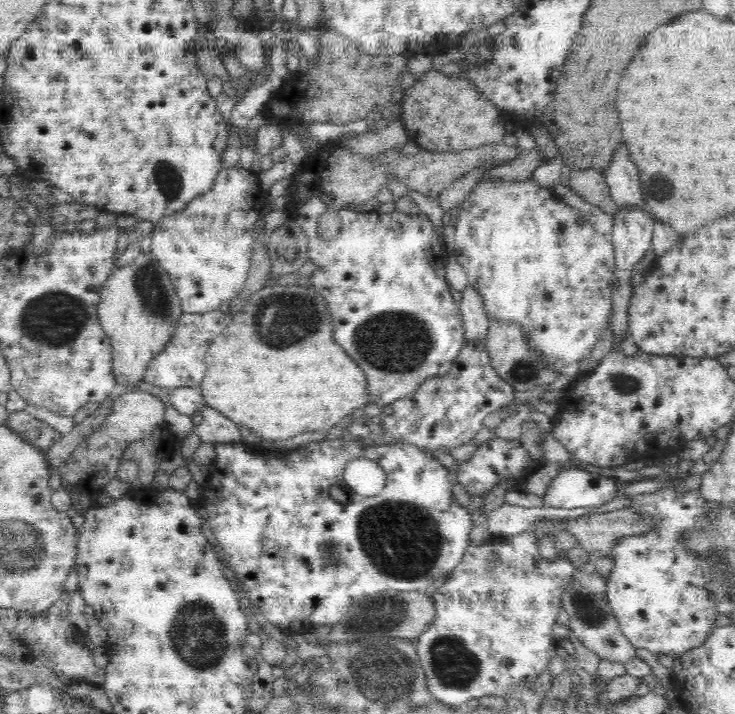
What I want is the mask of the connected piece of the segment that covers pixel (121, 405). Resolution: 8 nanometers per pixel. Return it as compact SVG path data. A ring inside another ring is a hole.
M128 390L116 394L111 410L104 422L65 460L62 466L57 468L61 478L61 488L70 492L86 492L92 505L96 505L100 496L107 495L106 484L117 478L117 470L122 461L122 452L134 442L148 438L158 424L164 423L165 406L168 401L163 397L162 401L154 395L139 390Z

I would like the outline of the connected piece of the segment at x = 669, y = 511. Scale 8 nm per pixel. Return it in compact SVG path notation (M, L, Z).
M669 483L658 491L632 496L630 507L640 516L651 518L653 529L638 536L617 540L616 544L612 545L608 557L614 561L614 569L606 578L608 587L603 597L608 601L620 631L635 649L644 648L652 654L664 654L675 659L692 648L702 646L708 640L708 636L715 630L715 620L719 613L716 611L717 601L705 588L706 584L717 578L717 566L713 568L707 560L691 554L684 541L686 534L710 522L710 519L704 519L708 514L708 501L699 490L678 492L674 485L675 483Z

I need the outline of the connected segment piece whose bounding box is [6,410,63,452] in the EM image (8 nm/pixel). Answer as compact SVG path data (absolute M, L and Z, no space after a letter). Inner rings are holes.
M16 411L8 414L7 424L13 431L21 434L22 440L26 440L32 446L37 446L43 452L56 444L63 436L49 425L40 421L27 411Z

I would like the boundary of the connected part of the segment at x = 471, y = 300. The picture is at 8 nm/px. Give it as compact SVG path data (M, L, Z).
M468 285L462 291L462 299L458 303L464 327L463 346L485 344L488 328L490 328L490 319L484 310L480 293Z

